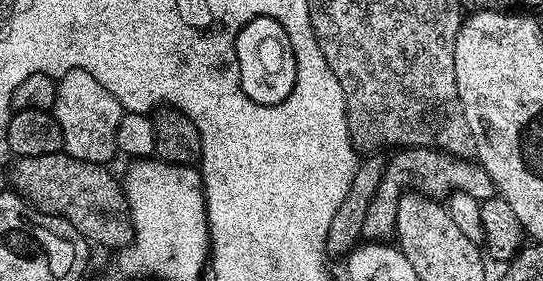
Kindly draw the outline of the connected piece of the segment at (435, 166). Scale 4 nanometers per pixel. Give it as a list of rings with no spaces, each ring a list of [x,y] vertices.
[[[410,146],[400,149],[392,159],[388,159],[385,178],[379,184],[375,196],[367,208],[367,218],[363,224],[363,235],[369,240],[389,240],[397,229],[397,209],[401,195],[416,192],[425,198],[434,200],[448,199],[454,190],[467,192],[467,196],[475,196],[475,200],[486,202],[494,197],[495,187],[491,176],[481,167],[481,163],[467,158],[454,158],[431,146]]]

